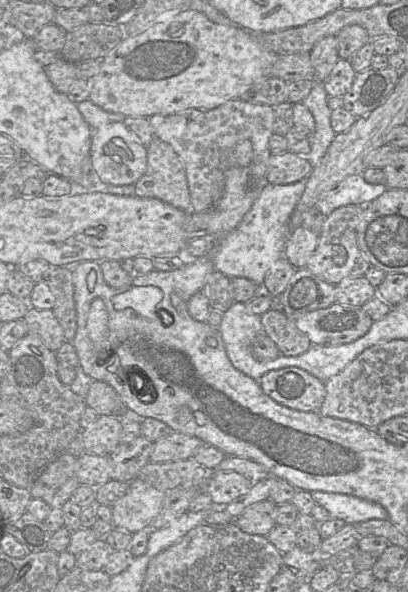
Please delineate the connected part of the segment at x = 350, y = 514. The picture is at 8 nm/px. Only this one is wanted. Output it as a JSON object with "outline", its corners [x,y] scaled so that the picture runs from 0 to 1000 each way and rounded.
{"outline":[[[782,829],[760,833],[772,850],[804,863],[809,877],[836,877],[850,885],[875,885],[907,877],[951,875],[949,861],[926,850],[848,834]]]}

